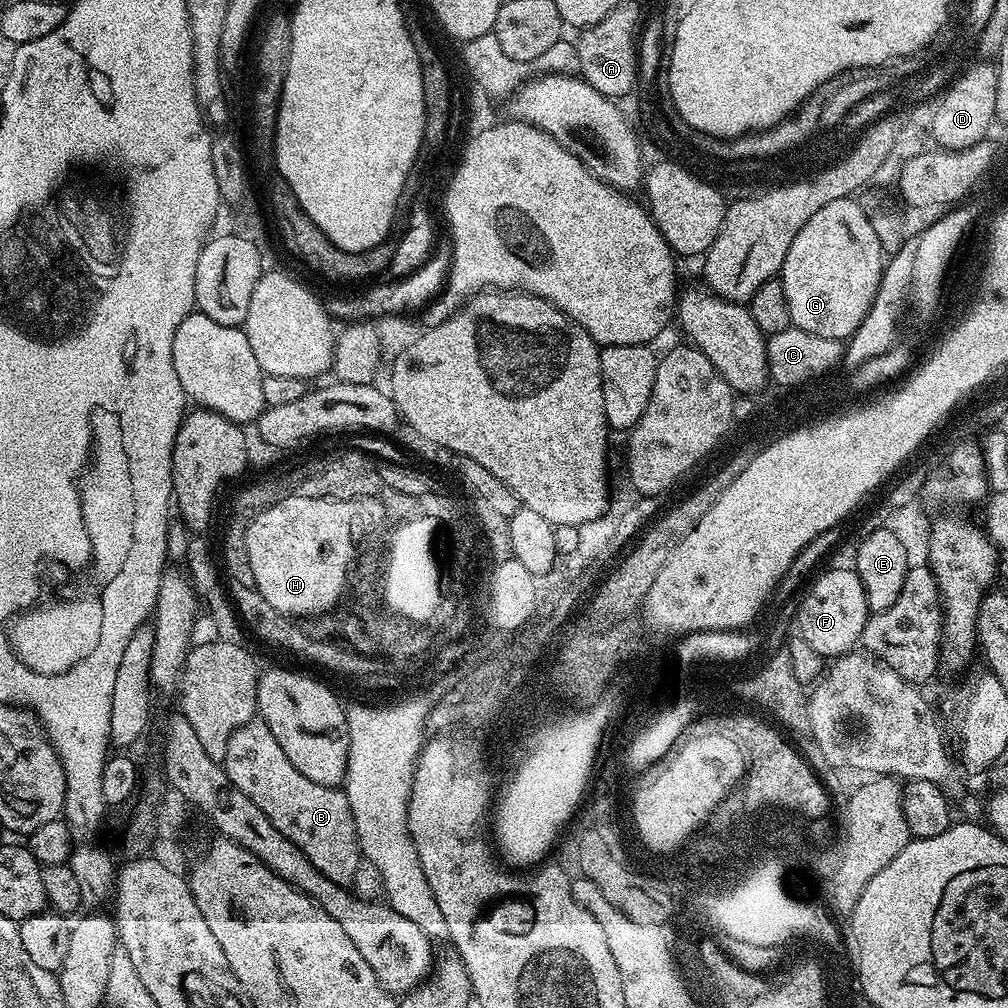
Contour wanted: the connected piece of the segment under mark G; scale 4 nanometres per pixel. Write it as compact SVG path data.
M855 199L835 200L822 206L822 210L798 230L794 242L790 242L790 250L786 250L786 262L780 268L778 279L786 294L791 327L823 338L847 341L858 330L875 300L885 263L886 253L880 246L878 234Z

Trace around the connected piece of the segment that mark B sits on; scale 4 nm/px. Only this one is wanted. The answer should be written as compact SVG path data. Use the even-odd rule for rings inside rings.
M259 718L248 720L241 728L236 728L234 734L230 734L222 763L230 782L234 782L234 786L238 786L238 790L254 802L254 806L259 806L262 814L266 814L266 818L270 818L270 822L290 838L290 842L303 850L319 872L326 874L326 878L335 884L351 885L351 880L356 876L356 867L362 864L362 853L347 792L339 787L318 786L318 782L310 782L310 778L306 778L306 774L302 774L290 758L286 758L286 750L282 750L282 746L278 746L278 738L270 734L270 726Z

